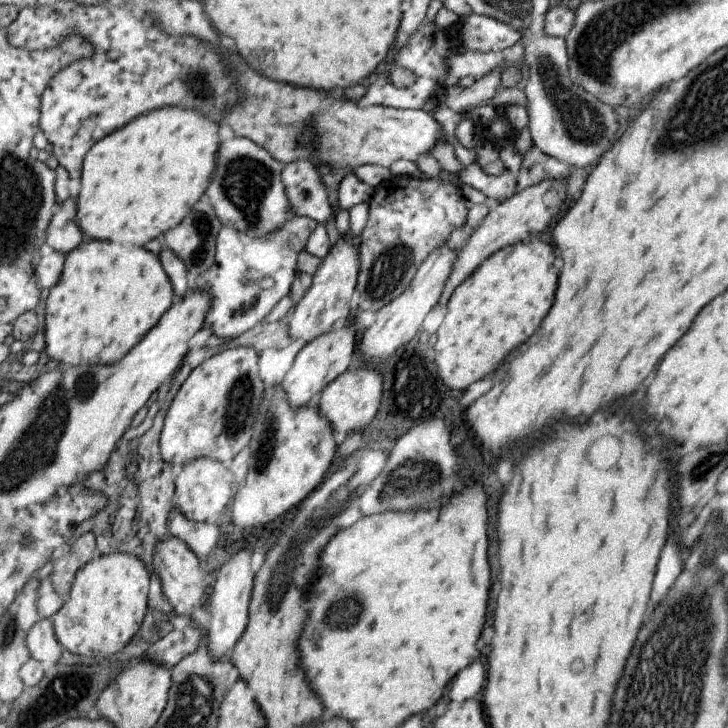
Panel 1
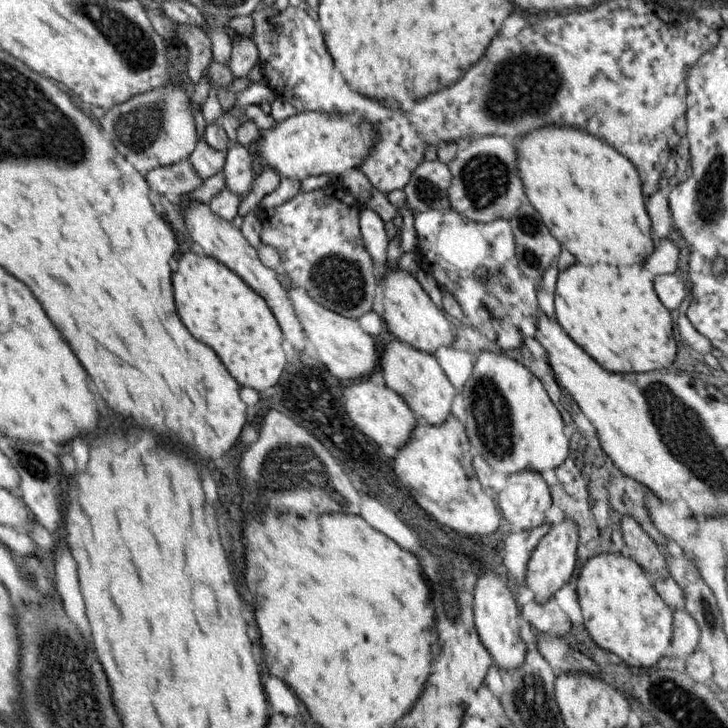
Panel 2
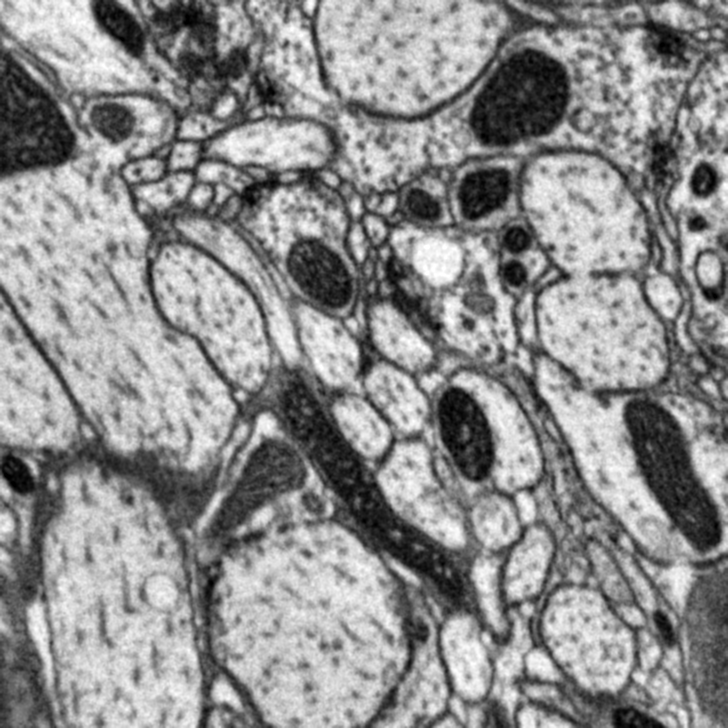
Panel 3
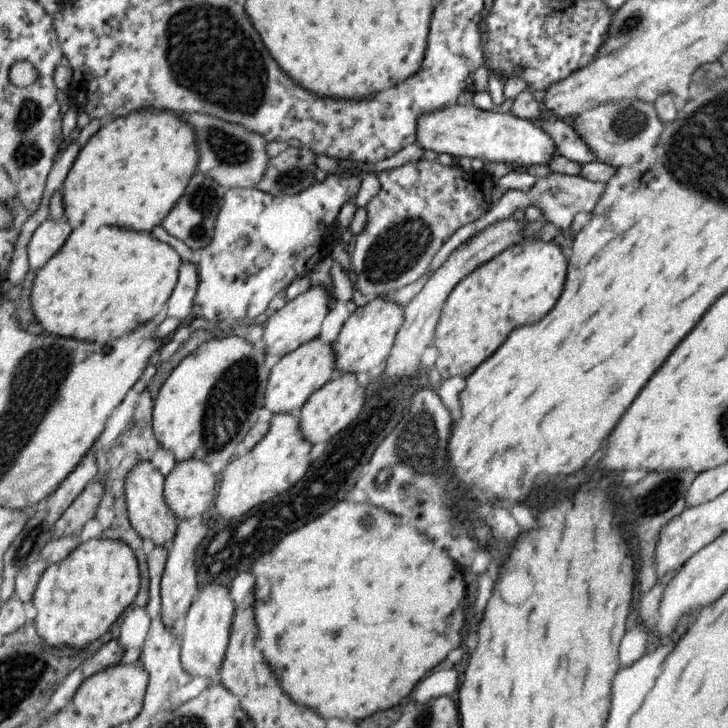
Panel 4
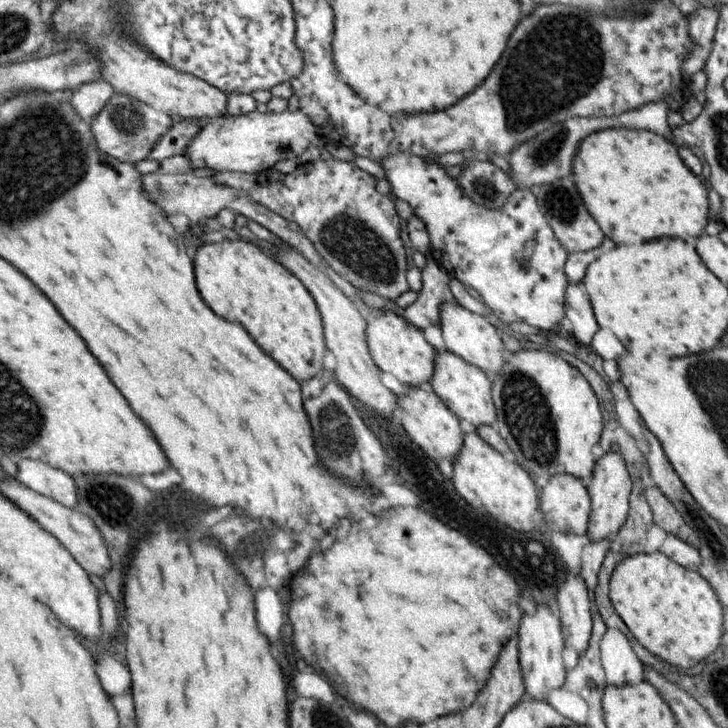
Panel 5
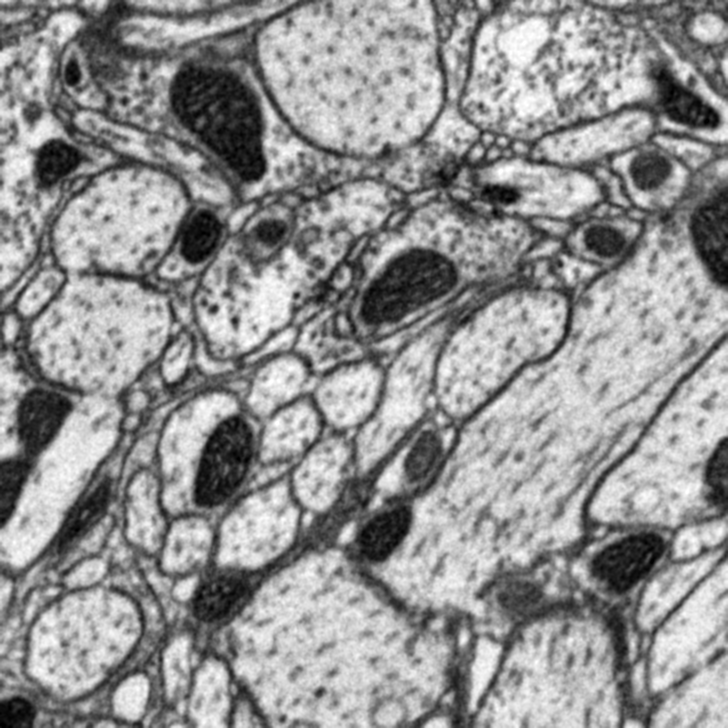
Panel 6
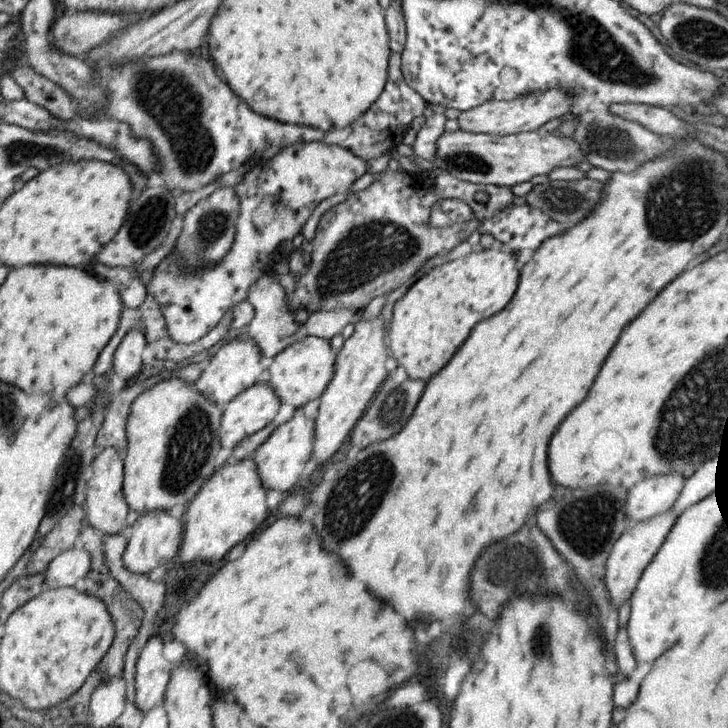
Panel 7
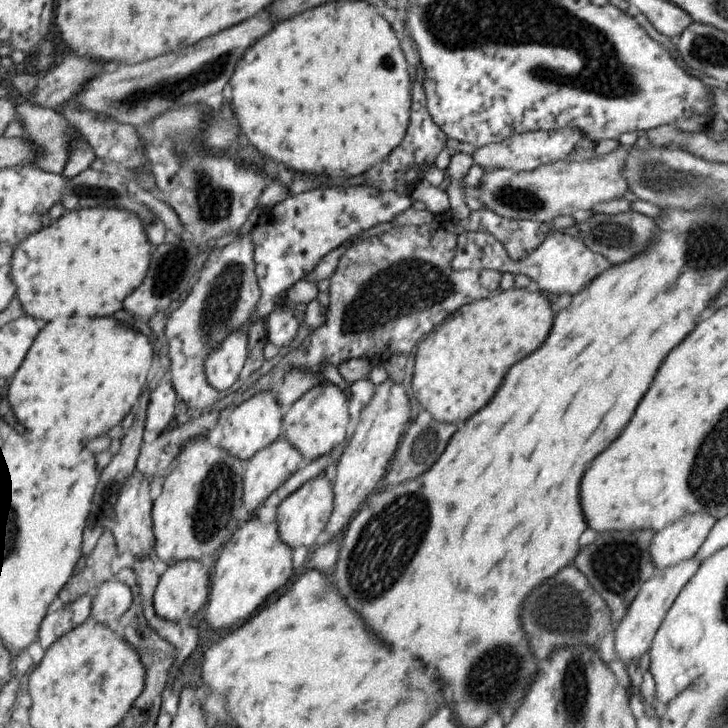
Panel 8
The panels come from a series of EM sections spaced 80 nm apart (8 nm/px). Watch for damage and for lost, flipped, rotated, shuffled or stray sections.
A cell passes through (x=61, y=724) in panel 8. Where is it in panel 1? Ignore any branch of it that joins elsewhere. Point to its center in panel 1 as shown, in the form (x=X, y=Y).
(x=111, y=595)

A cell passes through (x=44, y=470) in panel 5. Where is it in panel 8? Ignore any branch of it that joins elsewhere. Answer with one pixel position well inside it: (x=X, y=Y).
(x=679, y=540)

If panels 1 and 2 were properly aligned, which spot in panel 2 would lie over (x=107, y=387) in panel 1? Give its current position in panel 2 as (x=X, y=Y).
(x=613, y=389)

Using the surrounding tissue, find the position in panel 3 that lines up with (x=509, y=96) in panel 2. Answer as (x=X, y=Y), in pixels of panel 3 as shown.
(x=508, y=106)

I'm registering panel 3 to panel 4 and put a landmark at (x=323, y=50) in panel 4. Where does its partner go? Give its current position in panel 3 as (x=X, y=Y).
(x=416, y=81)

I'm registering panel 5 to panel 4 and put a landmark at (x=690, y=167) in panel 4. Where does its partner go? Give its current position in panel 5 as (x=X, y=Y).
(x=72, y=160)

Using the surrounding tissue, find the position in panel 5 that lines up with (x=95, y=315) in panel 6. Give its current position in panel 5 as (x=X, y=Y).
(x=668, y=286)

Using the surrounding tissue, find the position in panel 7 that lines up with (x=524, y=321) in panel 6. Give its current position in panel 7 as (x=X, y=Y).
(x=474, y=280)

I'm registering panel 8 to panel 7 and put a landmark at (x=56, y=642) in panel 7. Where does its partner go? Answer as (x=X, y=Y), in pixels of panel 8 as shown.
(x=93, y=674)

